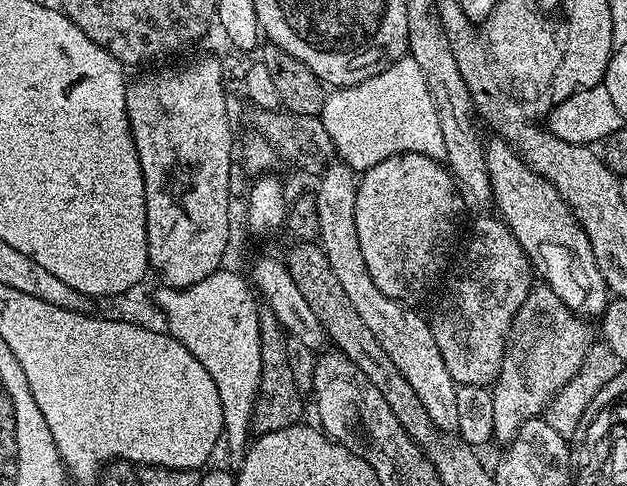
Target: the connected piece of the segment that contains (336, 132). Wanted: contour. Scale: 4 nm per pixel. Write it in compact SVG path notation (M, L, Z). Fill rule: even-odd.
M408 56L360 84L331 89L320 117L337 157L355 172L371 170L380 160L397 154L423 154L439 160L446 156L436 104L428 92L424 72Z

